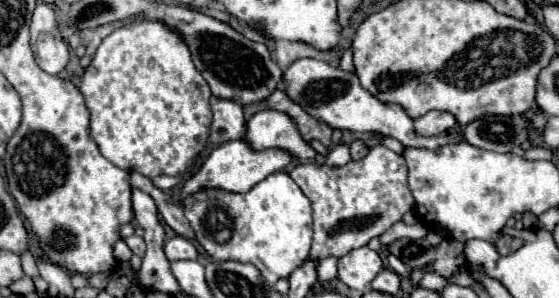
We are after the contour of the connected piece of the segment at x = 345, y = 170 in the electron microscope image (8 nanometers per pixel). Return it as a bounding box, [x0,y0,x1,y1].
[289,146,413,258]

